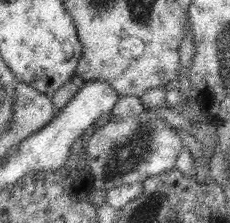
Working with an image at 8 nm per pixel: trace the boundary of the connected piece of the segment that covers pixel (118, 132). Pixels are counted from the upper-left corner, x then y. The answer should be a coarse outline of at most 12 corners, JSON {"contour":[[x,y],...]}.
{"contour":[[144,108],[87,141],[94,187],[175,172],[184,146]]}

